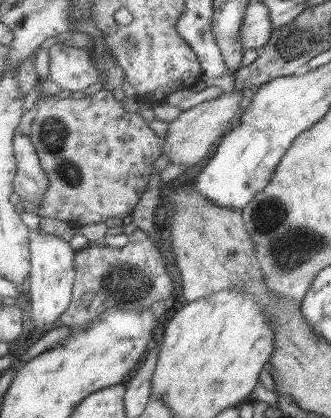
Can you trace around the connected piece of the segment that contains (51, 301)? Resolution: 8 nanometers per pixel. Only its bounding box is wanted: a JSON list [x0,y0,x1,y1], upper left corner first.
[30,228,77,334]

